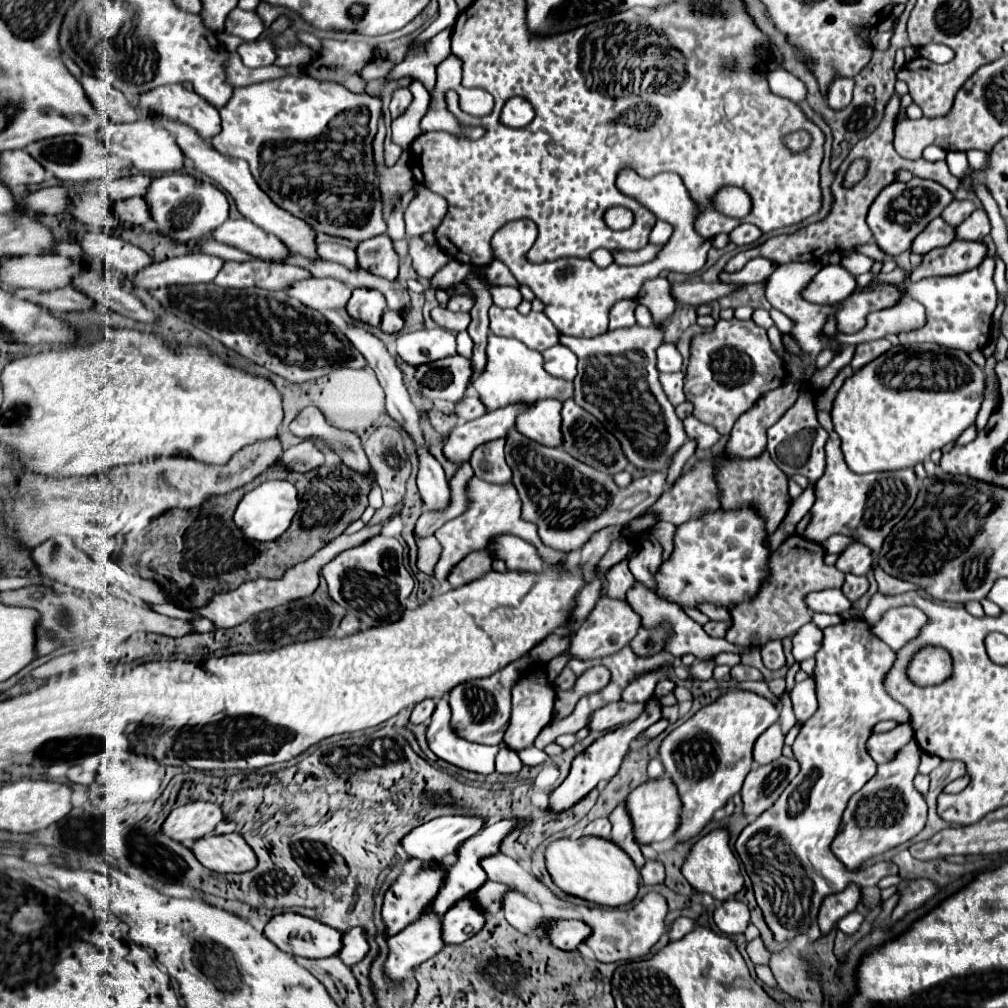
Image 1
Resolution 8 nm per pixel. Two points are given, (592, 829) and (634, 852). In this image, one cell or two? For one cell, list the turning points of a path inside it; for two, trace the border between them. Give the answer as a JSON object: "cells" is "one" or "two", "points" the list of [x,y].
{"cells":"two","points":[[609,818],[610,823],[612,824],[610,840]]}

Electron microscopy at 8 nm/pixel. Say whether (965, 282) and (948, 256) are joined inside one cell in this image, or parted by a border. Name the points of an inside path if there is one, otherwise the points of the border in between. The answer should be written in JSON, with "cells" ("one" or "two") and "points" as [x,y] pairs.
{"cells":"two","points":[[910,281],[918,282],[928,277],[956,276],[970,271],[970,269],[975,269],[987,257]]}

